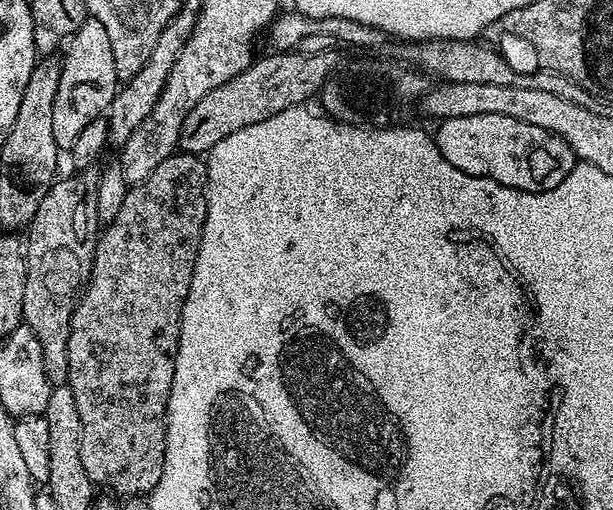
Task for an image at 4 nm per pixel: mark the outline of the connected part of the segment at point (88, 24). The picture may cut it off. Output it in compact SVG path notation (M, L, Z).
M87 16L66 43L66 50L67 55L61 58L59 68L57 100L53 100L53 140L63 152L70 151L85 124L110 107L121 86L117 64L113 64L113 48L101 20Z

